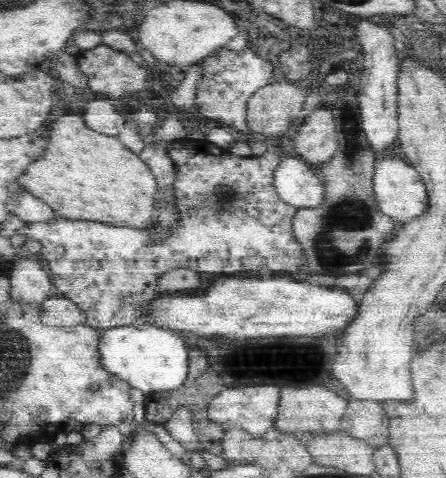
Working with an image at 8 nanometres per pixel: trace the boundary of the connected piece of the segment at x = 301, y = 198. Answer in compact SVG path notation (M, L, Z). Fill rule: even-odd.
M279 151L272 172L275 191L284 202L295 207L316 206L320 202L321 183L298 155Z

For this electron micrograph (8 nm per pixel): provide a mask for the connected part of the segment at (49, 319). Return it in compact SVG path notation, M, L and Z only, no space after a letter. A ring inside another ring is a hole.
M52 294L43 301L43 322L52 326L73 326L86 324L83 310L71 298Z

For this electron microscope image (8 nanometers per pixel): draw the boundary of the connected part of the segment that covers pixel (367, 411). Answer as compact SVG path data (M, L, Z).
M376 400L349 401L344 432L376 447L388 442L388 416Z

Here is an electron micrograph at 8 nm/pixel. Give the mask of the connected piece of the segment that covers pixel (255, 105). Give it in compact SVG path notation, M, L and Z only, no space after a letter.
M271 82L259 88L247 106L247 126L268 136L289 137L292 122L300 116L308 91L290 82Z

